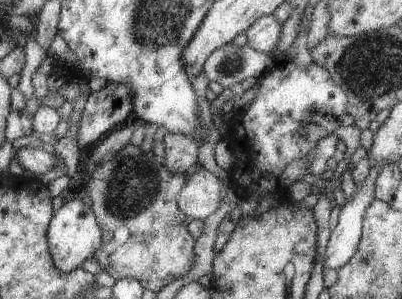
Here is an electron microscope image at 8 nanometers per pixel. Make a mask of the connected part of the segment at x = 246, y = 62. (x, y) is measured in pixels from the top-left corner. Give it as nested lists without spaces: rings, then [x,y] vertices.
[[[232,43],[219,47],[213,51],[205,61],[204,75],[209,82],[215,81],[220,83],[223,88],[231,88],[237,83],[243,82],[251,77],[261,78],[275,67],[275,62],[269,54],[257,52],[248,46],[235,47]]]

